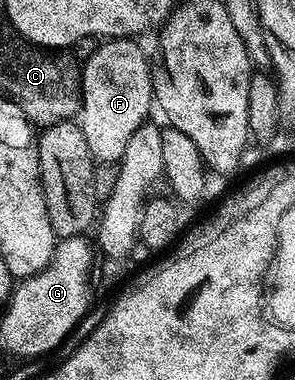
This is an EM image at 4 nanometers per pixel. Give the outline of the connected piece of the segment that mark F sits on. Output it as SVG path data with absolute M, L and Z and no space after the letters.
M110 38L99 43L94 52L81 65L82 69L82 110L80 127L88 142L88 150L96 154L99 161L119 159L128 146L128 138L136 134L138 127L147 119L152 108L152 64L146 61L142 48L130 38Z

